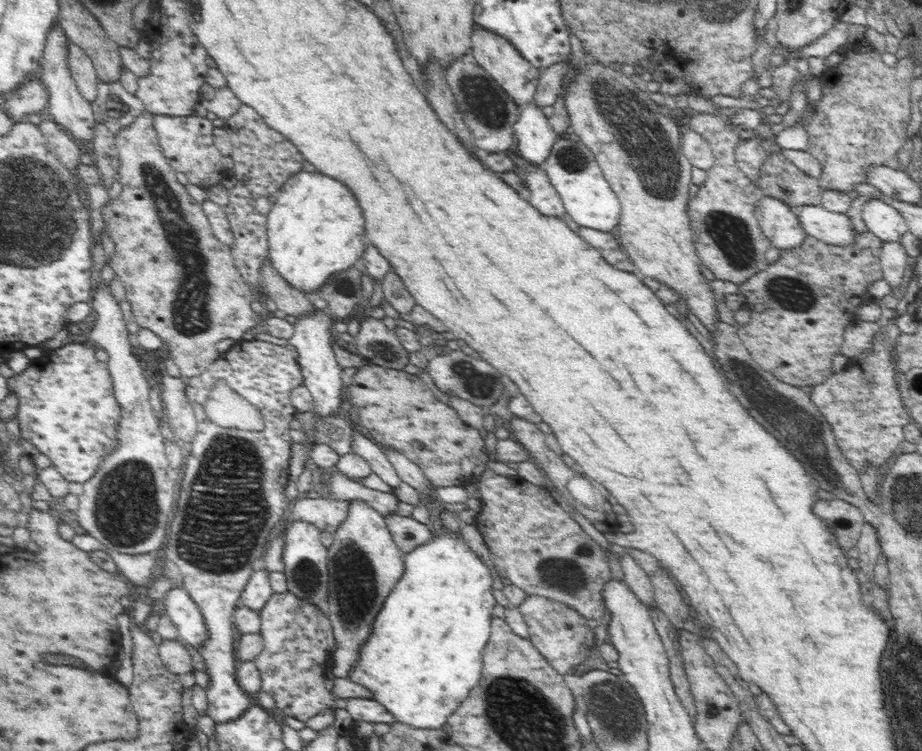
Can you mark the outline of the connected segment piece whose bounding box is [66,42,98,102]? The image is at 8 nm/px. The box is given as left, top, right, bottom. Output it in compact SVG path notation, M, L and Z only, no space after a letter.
M69 42L66 61L81 95L90 102L96 100L98 78L91 59L81 47Z

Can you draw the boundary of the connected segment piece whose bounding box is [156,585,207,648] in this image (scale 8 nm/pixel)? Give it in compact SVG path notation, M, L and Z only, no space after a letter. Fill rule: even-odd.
M180 585L168 591L156 608L173 622L182 642L195 648L204 644L207 639L207 628L202 613Z

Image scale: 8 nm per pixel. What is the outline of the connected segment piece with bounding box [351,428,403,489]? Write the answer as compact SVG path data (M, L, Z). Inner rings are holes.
M353 429L352 453L364 458L370 465L374 474L378 475L392 489L396 489L402 484L394 467L388 462L382 449L372 443L366 436L362 435L357 429Z

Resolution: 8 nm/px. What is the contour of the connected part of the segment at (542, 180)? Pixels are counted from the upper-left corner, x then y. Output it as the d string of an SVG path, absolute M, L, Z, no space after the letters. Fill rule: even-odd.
M525 162L521 173L528 190L526 199L529 203L544 216L562 218L565 213L563 200L560 198L558 191L552 186L541 166L534 166Z

